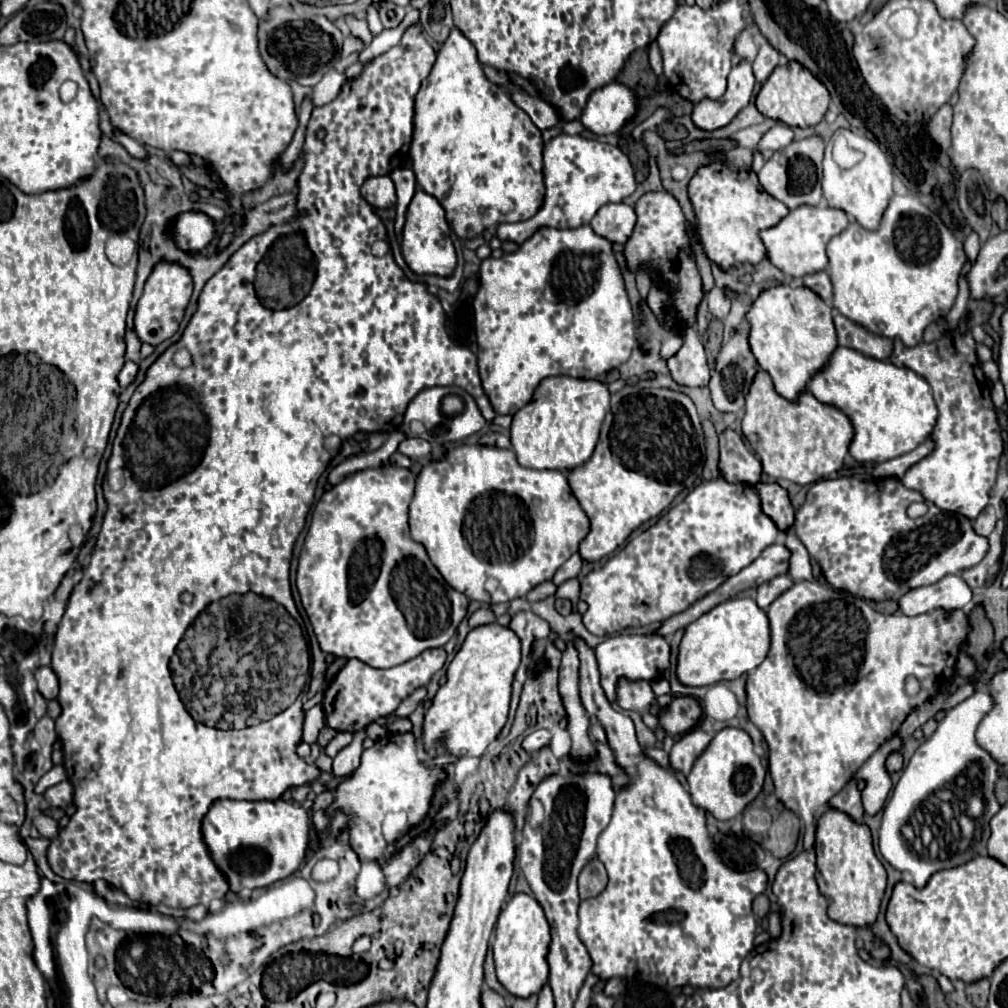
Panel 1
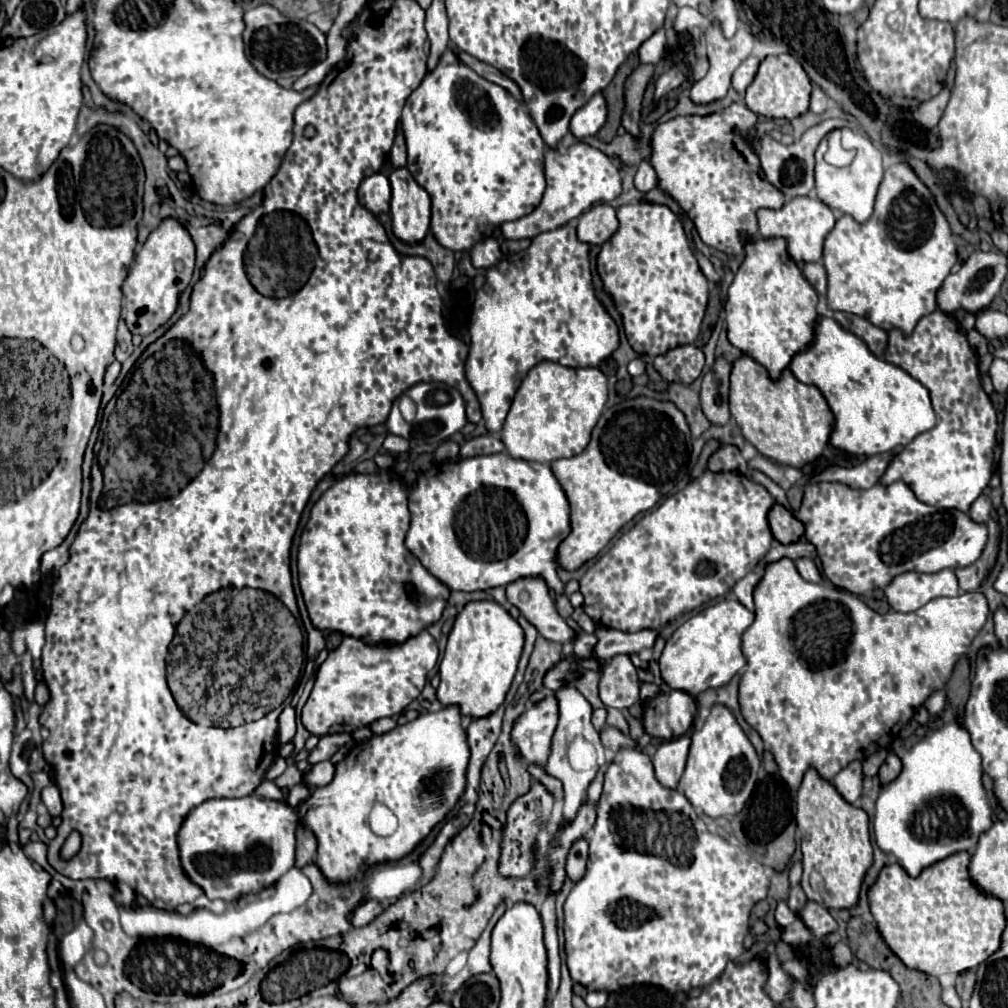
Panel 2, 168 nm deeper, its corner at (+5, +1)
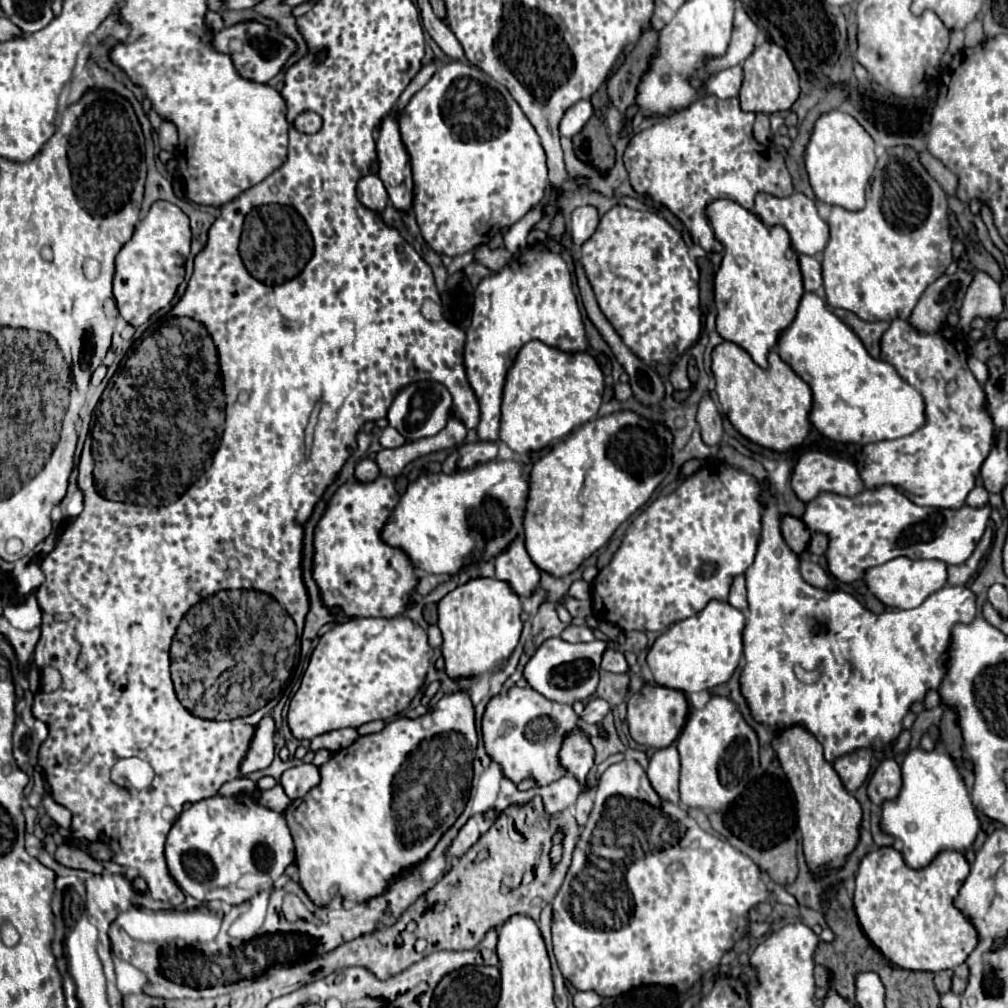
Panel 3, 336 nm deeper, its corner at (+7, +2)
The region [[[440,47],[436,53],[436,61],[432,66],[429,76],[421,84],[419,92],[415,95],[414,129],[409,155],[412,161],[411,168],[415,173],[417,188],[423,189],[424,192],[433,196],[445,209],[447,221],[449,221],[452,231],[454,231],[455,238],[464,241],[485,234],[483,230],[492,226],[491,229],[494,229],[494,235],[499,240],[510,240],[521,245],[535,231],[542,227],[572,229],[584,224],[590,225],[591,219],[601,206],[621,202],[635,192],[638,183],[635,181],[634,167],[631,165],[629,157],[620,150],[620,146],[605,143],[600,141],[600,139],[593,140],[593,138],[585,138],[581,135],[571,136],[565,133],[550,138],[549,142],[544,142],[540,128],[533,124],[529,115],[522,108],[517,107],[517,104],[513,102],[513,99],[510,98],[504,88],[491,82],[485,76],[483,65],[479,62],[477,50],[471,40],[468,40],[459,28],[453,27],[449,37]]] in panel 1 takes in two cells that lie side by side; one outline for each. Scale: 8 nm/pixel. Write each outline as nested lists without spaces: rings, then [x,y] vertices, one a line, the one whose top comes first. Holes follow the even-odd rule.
[[[457,27],[440,45],[436,61],[415,95],[413,138],[410,145],[411,168],[417,188],[433,196],[445,209],[455,238],[466,240],[485,234],[485,228],[501,223],[527,220],[541,208],[546,193],[542,173],[544,141],[540,128],[517,107],[507,91],[485,76],[477,50]]]
[[[561,133],[550,138],[549,142],[544,142],[542,159],[546,193],[541,208],[527,220],[499,224],[494,228],[494,235],[499,240],[510,240],[521,245],[542,227],[572,229],[584,224],[590,225],[601,206],[621,202],[631,196],[638,185],[634,167],[629,157],[620,150],[620,146],[600,139]]]

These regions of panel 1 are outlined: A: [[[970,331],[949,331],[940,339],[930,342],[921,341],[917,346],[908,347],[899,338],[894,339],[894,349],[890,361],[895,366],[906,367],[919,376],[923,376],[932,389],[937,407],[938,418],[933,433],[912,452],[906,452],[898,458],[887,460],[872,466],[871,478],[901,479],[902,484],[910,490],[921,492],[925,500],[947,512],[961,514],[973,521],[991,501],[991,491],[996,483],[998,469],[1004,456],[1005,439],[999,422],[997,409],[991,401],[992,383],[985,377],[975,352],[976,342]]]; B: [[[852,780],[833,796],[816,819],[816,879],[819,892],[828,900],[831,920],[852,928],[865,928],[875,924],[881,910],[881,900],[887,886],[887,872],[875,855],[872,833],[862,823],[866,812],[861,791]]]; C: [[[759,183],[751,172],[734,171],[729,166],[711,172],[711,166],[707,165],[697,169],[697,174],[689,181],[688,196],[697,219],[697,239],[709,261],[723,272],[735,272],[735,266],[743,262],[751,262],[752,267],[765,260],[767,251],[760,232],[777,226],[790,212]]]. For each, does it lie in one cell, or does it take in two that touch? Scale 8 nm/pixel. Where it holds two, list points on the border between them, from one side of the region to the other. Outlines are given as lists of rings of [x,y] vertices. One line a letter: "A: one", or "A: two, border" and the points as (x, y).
A: two, border (930, 436), (934, 444), (932, 451), (914, 463), (902, 475), (901, 479)
B: two, border (826, 809), (838, 809), (846, 813), (854, 821), (861, 823)
C: one

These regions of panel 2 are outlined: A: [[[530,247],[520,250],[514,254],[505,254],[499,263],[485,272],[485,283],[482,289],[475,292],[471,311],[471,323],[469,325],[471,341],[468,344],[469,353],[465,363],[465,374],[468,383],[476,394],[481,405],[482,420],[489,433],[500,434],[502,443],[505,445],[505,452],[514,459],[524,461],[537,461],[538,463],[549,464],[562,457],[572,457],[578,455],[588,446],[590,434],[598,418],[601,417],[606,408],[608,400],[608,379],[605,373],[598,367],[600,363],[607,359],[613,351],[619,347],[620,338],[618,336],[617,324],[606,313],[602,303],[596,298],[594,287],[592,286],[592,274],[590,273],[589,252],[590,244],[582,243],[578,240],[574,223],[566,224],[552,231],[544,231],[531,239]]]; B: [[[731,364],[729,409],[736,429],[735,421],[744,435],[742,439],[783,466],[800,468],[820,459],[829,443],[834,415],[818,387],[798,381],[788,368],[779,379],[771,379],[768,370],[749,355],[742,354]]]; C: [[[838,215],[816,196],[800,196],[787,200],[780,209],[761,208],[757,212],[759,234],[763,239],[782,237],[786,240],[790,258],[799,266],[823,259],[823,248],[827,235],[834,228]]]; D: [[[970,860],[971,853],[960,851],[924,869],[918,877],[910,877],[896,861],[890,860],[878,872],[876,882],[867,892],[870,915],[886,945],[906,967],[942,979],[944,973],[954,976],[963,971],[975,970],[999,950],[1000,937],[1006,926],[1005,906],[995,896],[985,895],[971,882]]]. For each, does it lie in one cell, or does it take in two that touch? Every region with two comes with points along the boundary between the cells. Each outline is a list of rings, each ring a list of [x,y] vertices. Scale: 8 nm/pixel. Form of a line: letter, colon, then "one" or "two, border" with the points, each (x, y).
A: two, border (597, 368), (565, 366), (547, 359), (540, 360), (517, 386), (500, 433)
B: one
C: one
D: one

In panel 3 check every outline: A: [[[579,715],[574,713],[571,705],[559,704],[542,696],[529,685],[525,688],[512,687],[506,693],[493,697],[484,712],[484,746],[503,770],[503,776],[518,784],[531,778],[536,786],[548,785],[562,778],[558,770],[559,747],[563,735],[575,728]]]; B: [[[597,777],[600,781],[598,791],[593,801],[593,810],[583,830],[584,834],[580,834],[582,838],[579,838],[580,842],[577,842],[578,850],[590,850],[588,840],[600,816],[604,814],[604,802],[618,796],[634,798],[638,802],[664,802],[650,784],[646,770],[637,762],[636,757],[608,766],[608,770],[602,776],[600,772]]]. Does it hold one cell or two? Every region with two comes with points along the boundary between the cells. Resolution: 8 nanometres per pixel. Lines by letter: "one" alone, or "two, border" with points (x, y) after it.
A: one
B: one

